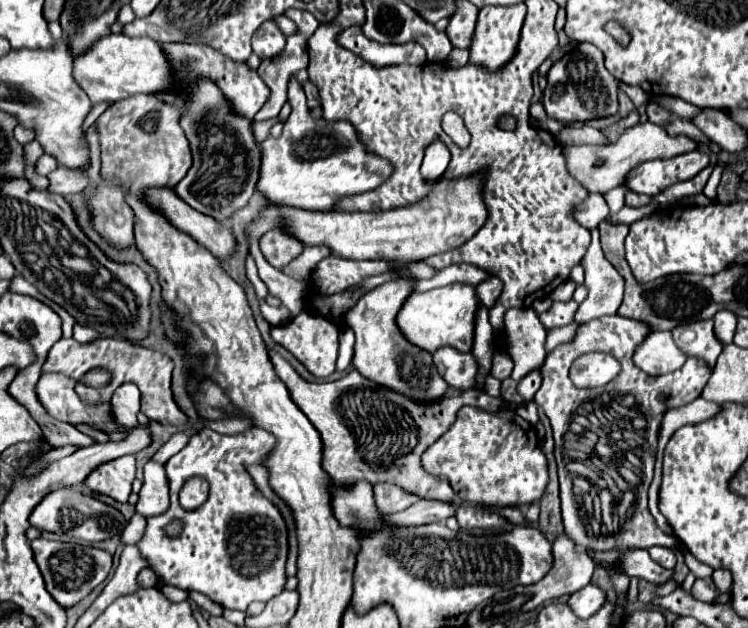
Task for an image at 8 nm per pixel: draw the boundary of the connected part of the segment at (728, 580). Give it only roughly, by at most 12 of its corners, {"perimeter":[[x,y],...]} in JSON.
{"perimeter":[[716,569],[712,575],[720,593],[732,587],[732,573],[728,569]]}

